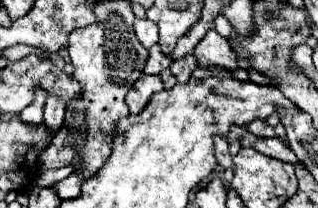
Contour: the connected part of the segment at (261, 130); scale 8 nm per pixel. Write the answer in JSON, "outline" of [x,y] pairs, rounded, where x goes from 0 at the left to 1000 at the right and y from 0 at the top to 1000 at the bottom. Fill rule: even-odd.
{"outline":[[[802,572],[796,591],[777,601],[777,630],[796,630],[796,649],[808,659],[858,659],[858,611],[840,601],[840,582],[821,582],[821,572]]]}

